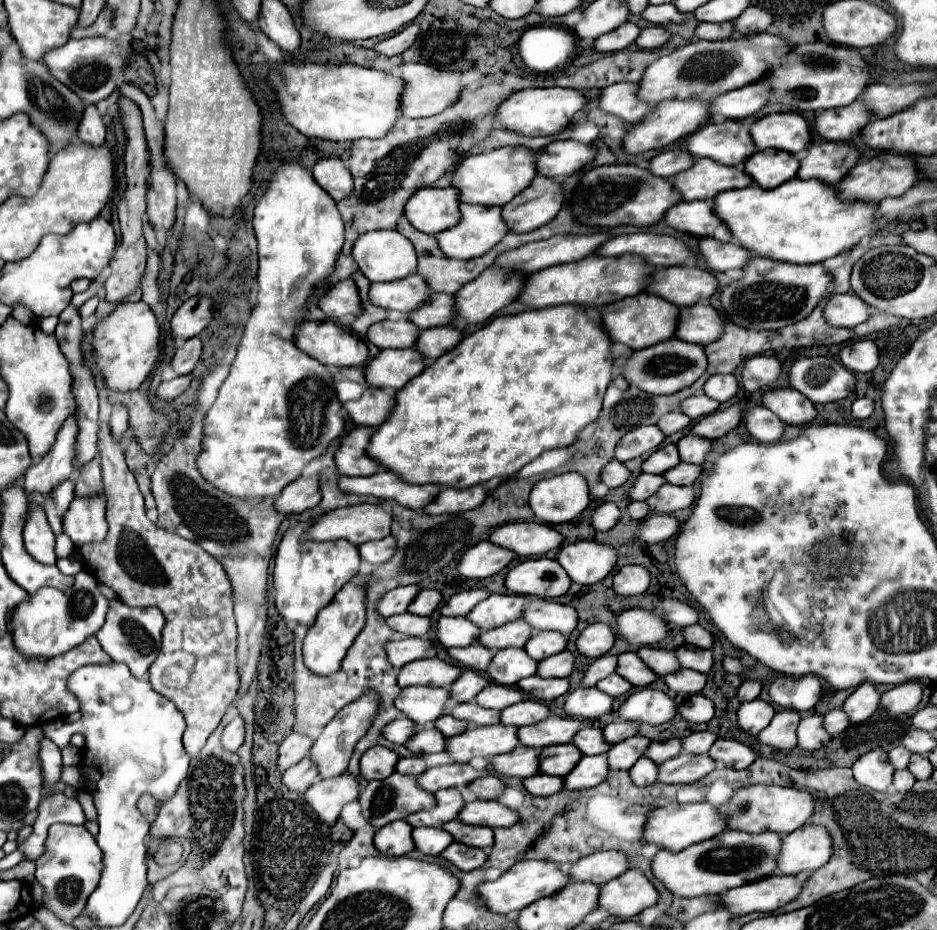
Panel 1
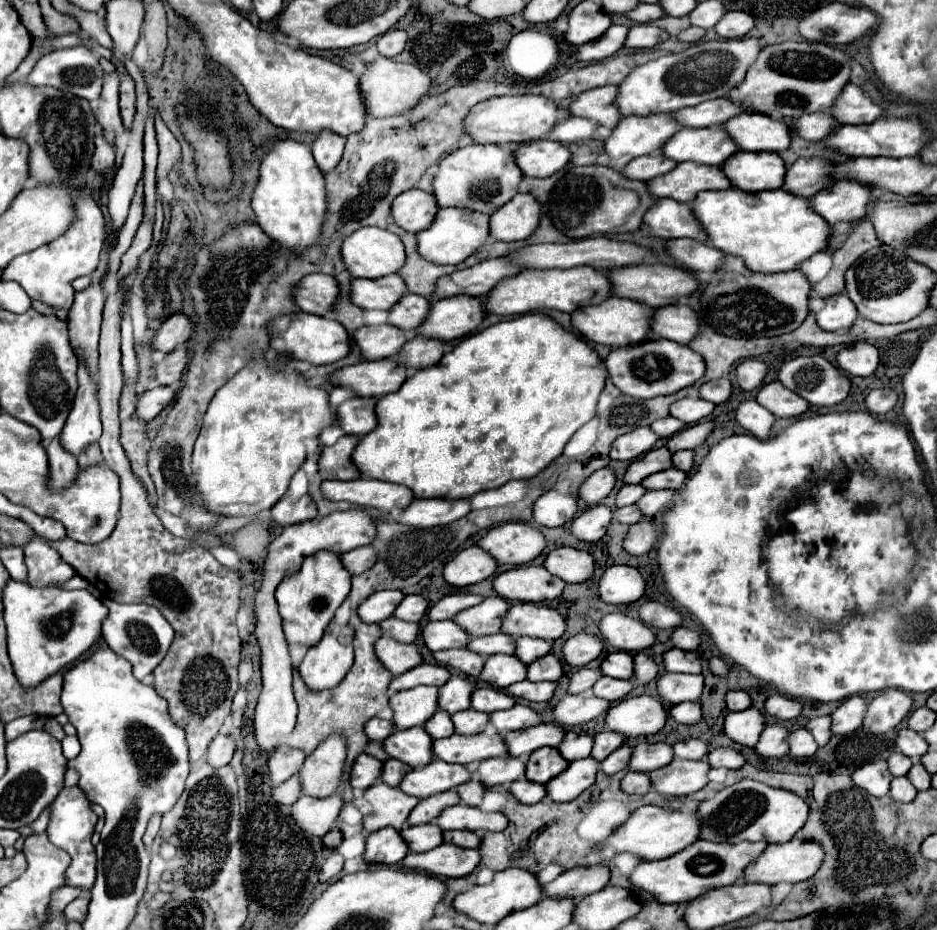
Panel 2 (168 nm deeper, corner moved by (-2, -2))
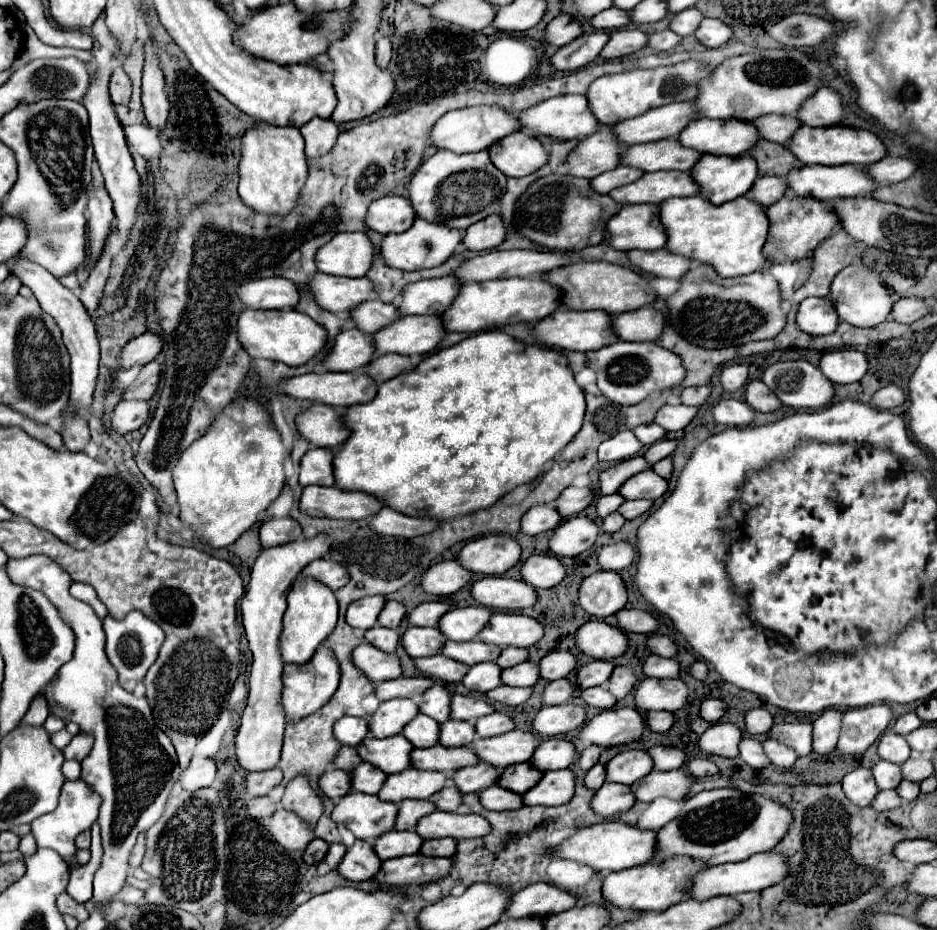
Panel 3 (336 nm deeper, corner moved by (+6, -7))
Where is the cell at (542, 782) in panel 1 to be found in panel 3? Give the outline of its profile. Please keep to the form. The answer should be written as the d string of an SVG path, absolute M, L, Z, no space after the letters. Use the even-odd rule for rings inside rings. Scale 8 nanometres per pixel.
M491 786L491 788L483 790L479 794L479 798L487 810L513 810L513 808L523 806L523 798L519 794L513 794L501 786Z

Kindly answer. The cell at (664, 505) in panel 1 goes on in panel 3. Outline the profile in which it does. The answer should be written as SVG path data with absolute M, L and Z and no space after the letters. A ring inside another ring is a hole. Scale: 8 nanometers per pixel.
M627 500L627 502L623 502L623 504L619 506L617 512L619 512L621 516L625 516L625 520L633 520L633 518L649 512L651 506L653 506L651 500Z

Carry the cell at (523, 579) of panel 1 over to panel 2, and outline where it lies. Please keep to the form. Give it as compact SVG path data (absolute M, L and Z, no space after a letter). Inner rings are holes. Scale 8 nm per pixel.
M515 567L495 577L493 589L509 601L541 603L561 595L565 583L545 571L545 567Z

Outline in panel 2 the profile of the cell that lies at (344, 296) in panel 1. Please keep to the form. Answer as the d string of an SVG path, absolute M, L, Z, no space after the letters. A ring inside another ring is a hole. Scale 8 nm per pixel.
M313 273L313 275L305 275L293 287L291 299L305 313L329 315L333 303L337 301L337 295L339 295L339 287L333 277L323 273Z

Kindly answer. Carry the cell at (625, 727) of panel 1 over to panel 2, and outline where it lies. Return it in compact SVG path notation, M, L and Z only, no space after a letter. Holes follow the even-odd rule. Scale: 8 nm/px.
M613 731L597 733L593 739L595 739L595 743L593 743L591 757L593 757L593 759L597 759L599 763L601 763L609 753L613 753L615 749L619 749L619 747L621 747L621 743L623 743L623 737L621 737L621 735L617 735L617 733L613 733Z

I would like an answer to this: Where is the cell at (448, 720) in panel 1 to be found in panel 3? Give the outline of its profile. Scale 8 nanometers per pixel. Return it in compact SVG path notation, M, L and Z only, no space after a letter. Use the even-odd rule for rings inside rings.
M417 714L413 722L409 722L403 730L403 736L415 746L415 748L429 748L439 744L439 724L425 716Z

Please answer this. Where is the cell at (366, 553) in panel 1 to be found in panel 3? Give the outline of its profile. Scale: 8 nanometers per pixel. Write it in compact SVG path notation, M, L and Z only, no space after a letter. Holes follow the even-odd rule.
M313 560L307 568L303 568L301 576L313 576L317 580L321 580L323 584L327 584L331 590L339 590L341 586L345 586L349 582L349 572L345 572L345 568L333 560Z

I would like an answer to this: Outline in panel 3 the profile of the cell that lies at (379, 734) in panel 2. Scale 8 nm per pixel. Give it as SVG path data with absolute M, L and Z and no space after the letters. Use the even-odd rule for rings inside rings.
M345 716L345 718L337 720L337 724L333 726L333 732L341 744L359 746L361 740L367 738L367 720Z

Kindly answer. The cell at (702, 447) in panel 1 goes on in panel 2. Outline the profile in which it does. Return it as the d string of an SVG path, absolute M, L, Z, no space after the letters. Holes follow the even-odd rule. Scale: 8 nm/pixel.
M677 451L673 453L673 467L681 471L689 471L693 465L693 451Z

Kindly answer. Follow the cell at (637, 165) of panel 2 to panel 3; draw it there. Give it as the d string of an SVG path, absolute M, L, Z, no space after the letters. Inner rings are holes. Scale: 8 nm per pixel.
M617 166L615 170L609 170L609 172L603 172L601 176L593 178L591 180L591 188L599 194L609 194L613 188L619 188L619 186L625 186L629 182L635 182L643 176L645 172L637 172L637 168L621 168Z

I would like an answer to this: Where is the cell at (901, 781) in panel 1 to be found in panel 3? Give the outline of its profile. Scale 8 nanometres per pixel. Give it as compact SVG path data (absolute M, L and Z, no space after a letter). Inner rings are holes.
M881 790L873 800L875 810L891 810L891 808L899 808L899 806L901 806L901 798L899 798L897 790Z

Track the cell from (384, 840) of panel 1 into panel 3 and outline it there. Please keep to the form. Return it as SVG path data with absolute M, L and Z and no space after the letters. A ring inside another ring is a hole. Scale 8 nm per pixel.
M355 840L339 864L339 872L353 882L363 882L373 878L381 868L381 858L373 852L371 844L365 840Z

